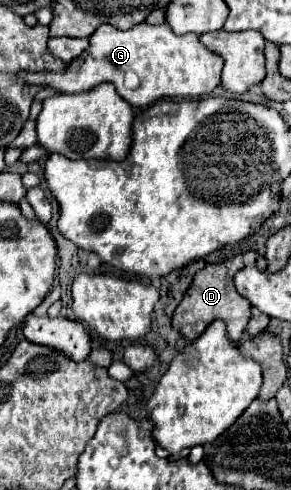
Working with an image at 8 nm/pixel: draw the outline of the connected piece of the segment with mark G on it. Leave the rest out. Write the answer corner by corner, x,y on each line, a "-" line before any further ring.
139,23
127,31
115,29
111,25
101,25
93,35
91,35
91,45
87,51
83,51
73,63
67,65
63,73
21,73
27,83
33,85
47,85
57,91
65,93
81,93
81,91
91,91
99,83
113,83
117,93
131,103
133,107
147,107
163,97
181,97
181,99
199,99
209,95
221,81
221,69
223,69
223,59
221,55
213,53
207,49
201,41
199,35
187,33
187,35
175,35
173,29
163,23
163,25
147,25

